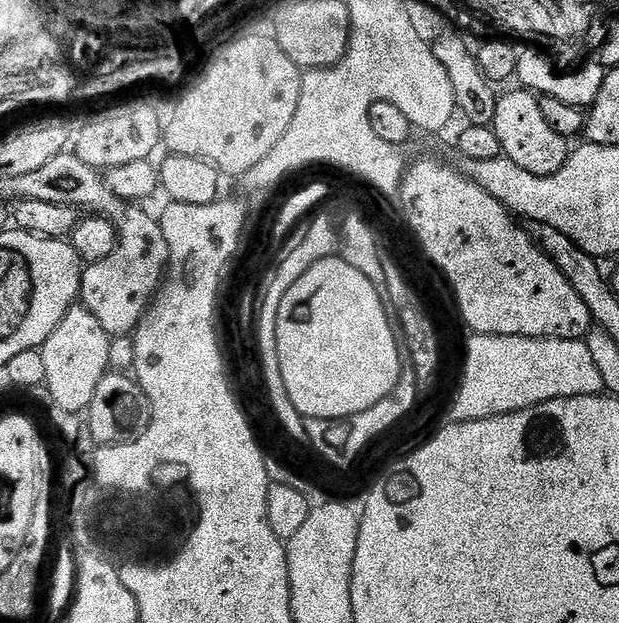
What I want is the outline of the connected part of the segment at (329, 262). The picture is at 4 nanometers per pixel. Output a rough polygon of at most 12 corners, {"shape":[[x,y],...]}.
{"shape":[[327,258],[287,290],[279,369],[305,419],[396,389],[379,287]]}

